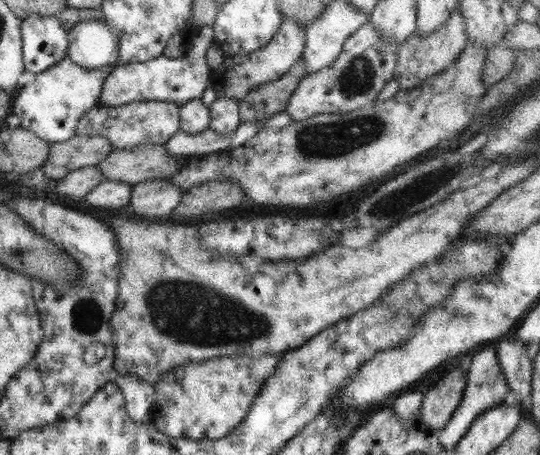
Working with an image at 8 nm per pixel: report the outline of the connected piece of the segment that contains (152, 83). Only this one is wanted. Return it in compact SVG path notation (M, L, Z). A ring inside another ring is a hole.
M199 26L199 29L183 57L172 59L162 54L142 63L113 65L102 85L98 104L118 107L130 102L167 101L182 106L186 102L202 99L204 90L212 83L210 72L213 64L207 58L207 50L216 43L213 27Z

